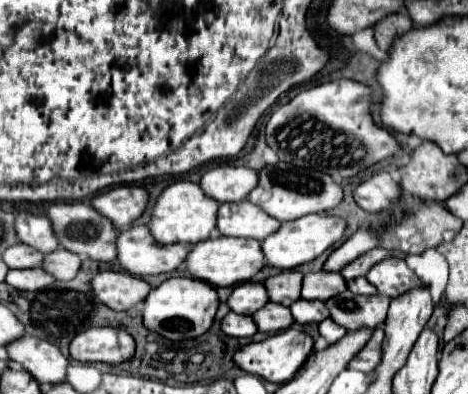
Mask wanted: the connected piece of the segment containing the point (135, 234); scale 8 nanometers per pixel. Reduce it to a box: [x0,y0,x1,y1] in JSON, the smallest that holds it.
[117,225,191,275]

